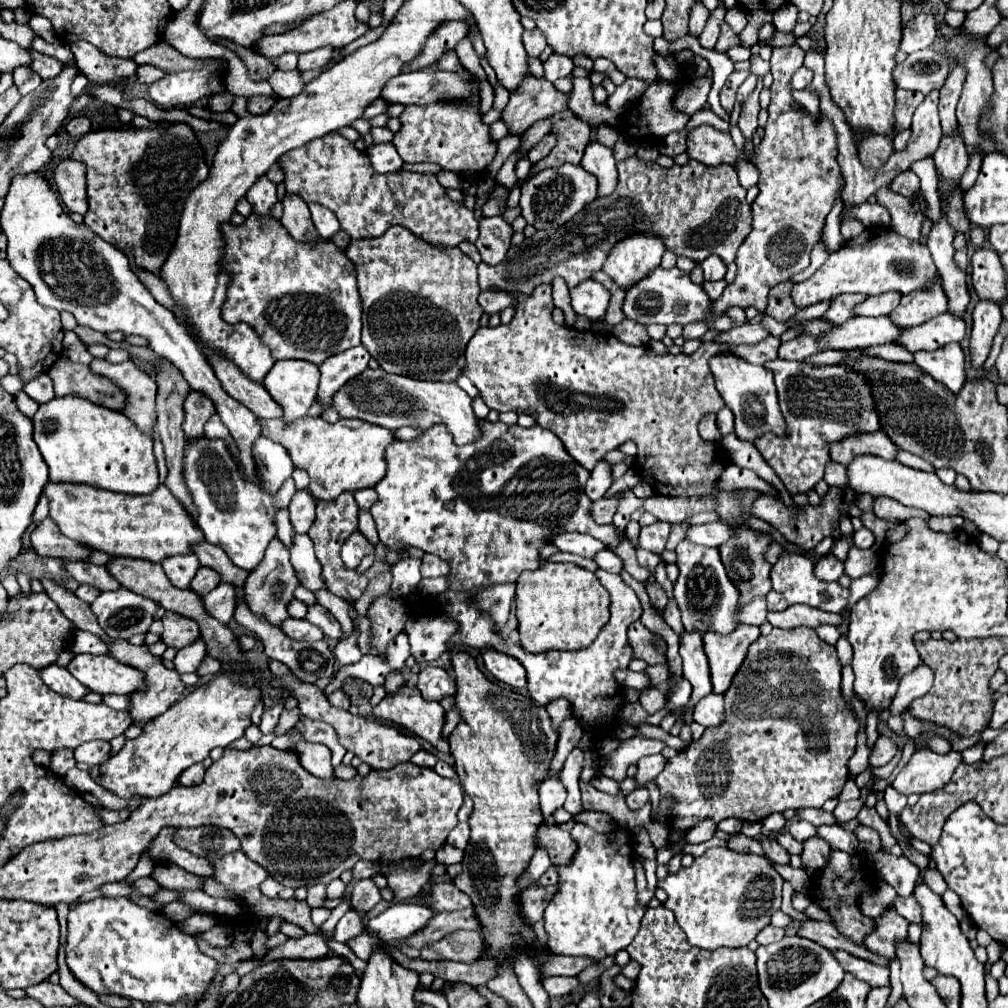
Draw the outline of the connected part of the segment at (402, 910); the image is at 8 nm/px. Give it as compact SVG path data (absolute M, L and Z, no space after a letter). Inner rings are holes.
M391 905L367 925L369 933L377 933L383 941L403 941L427 927L435 913L421 905Z

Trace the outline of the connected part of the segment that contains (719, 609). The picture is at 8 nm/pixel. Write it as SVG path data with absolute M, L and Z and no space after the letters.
M683 541L675 549L679 577L675 581L673 599L681 611L681 621L685 631L715 631L719 635L729 635L739 625L763 625L767 619L767 599L753 597L749 603L739 601L739 591L733 581L727 577L721 563L719 551L715 547L703 547L689 541Z

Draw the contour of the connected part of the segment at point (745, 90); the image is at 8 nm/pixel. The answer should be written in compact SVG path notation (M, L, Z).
M749 75L743 85L737 89L737 101L743 101L753 89L755 89L755 83L757 83L757 75Z

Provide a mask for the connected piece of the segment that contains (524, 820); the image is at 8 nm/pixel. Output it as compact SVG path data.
M455 653L451 661L457 679L455 703L461 713L461 721L451 733L449 745L459 783L475 803L475 809L469 817L471 841L469 847L465 847L465 857L461 861L463 873L453 883L473 901L475 915L481 923L485 951L475 963L423 961L421 957L409 959L397 947L393 949L393 957L397 963L417 973L429 969L435 977L441 977L449 983L467 983L479 987L499 973L501 951L513 963L513 949L519 945L515 935L519 935L531 947L541 979L555 975L575 977L589 967L589 959L569 959L549 951L549 959L541 963L537 953L547 951L547 947L535 939L533 929L525 923L525 919L521 919L517 905L521 893L517 881L529 867L529 859L537 849L537 827L543 823L537 783L541 783L549 773L559 733L551 727L545 707L533 703L533 699L519 699L517 695L497 699L501 697L497 695L497 685L477 669L473 657L467 653Z

